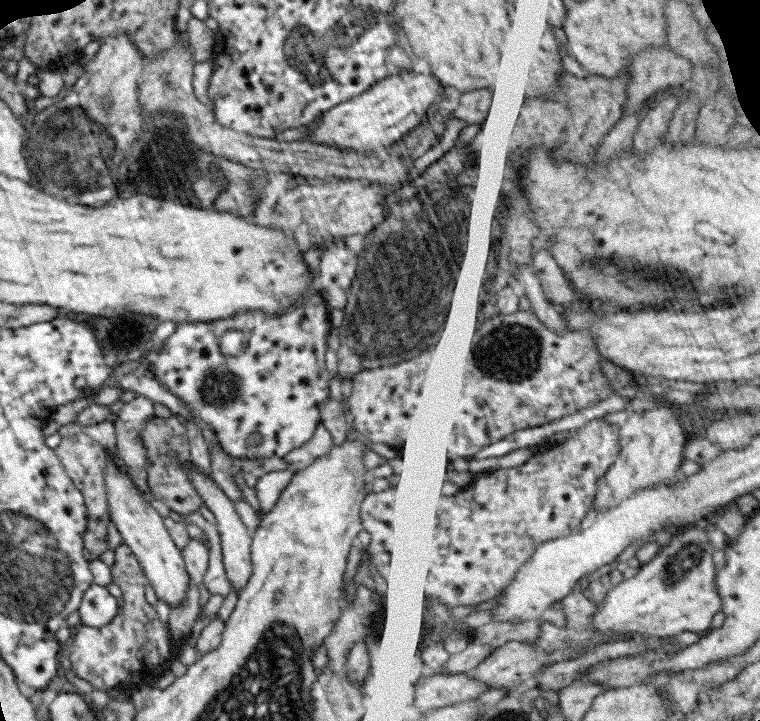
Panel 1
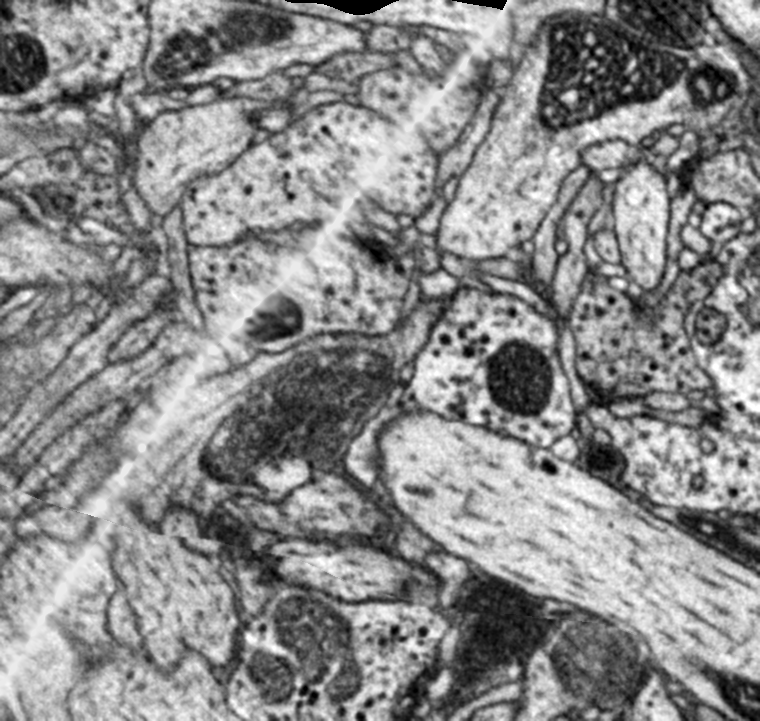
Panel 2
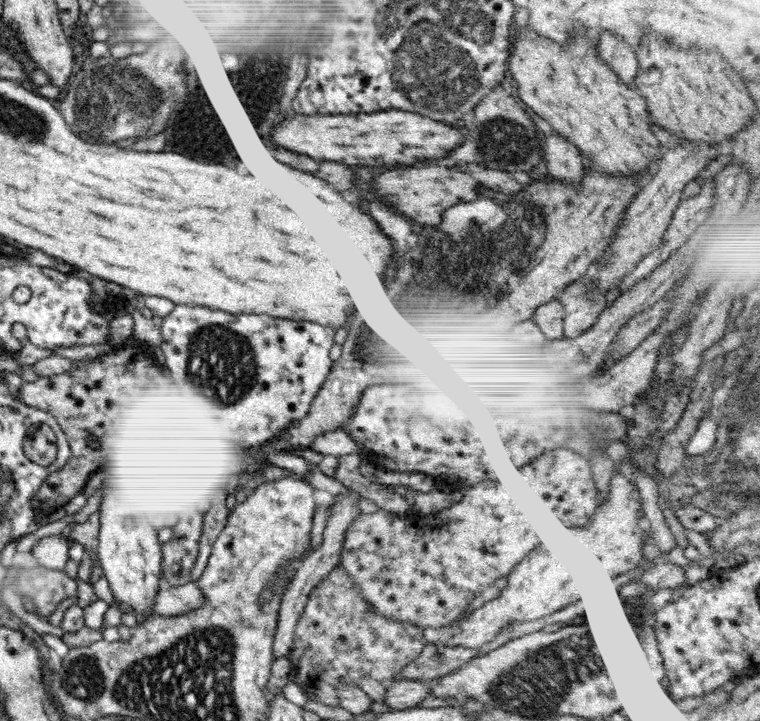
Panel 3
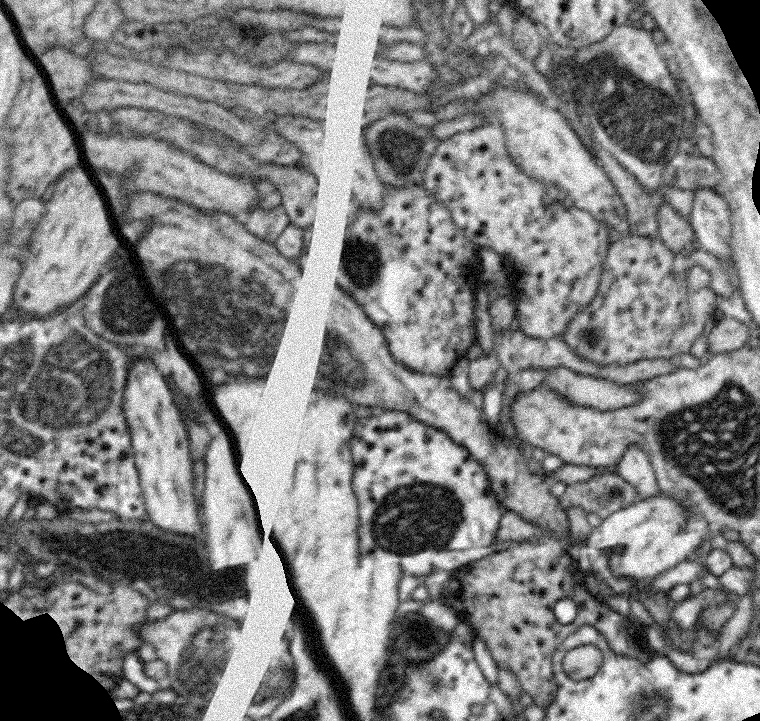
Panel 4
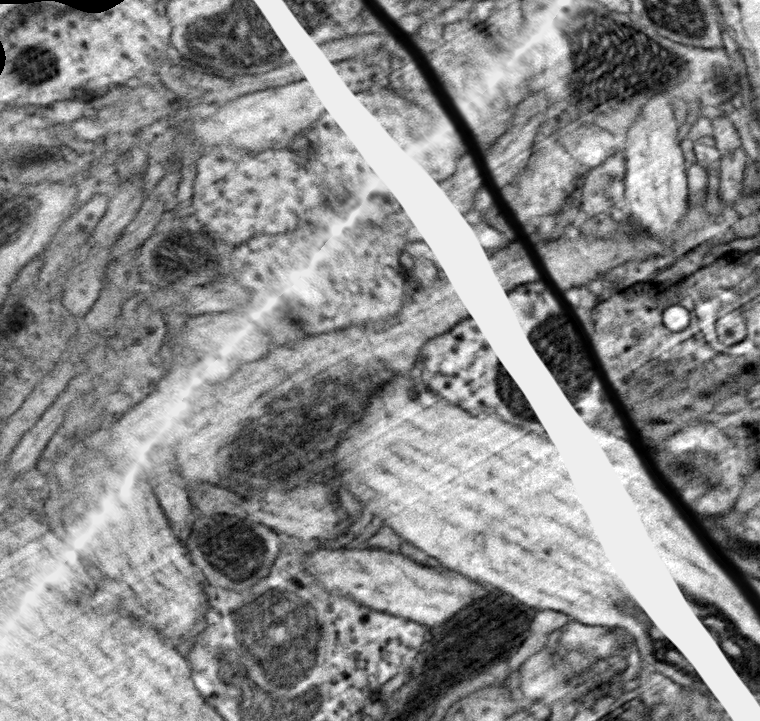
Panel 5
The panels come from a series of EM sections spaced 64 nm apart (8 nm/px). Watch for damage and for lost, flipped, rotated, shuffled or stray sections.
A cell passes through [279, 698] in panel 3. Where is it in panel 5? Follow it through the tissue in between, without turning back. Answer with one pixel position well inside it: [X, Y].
[507, 17]

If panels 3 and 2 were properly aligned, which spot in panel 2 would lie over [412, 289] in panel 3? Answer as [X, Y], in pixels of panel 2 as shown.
[347, 411]

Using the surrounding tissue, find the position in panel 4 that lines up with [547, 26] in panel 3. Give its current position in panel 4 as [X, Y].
[0, 296]

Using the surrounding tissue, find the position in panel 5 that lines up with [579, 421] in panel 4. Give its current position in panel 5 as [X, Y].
[524, 185]

